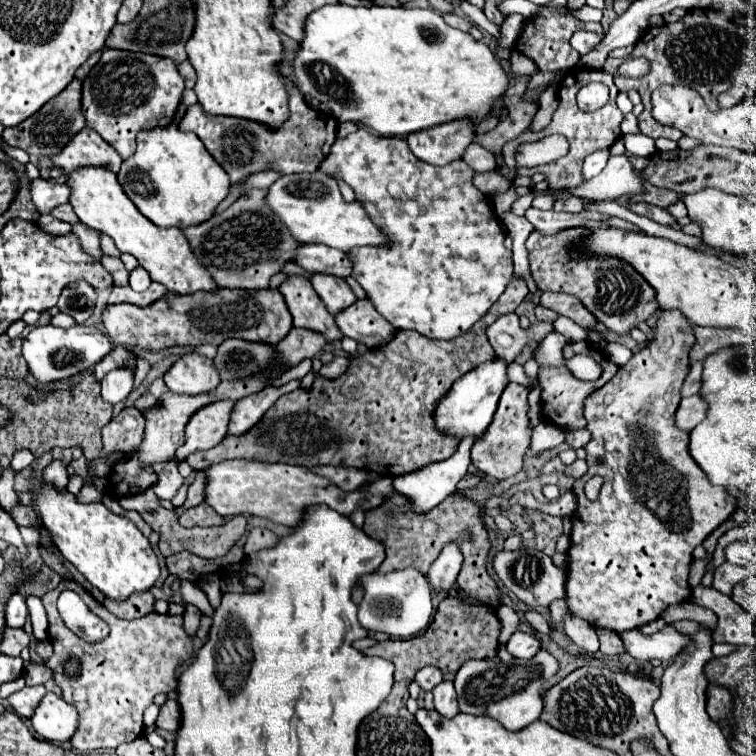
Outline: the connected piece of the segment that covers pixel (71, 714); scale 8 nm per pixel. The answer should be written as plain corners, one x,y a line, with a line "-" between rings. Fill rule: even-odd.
47,693
39,703
39,707
35,709
31,723
33,723
33,729
45,741
65,743
77,731
79,713
69,703
65,703
59,695

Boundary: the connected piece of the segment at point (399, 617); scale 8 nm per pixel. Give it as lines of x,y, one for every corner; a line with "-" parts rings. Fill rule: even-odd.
413,567
391,571
391,573
371,573
361,575
357,585
363,587
363,599
359,607
359,623
367,631
381,631
393,639
411,639
419,631
427,629
433,613
431,591
425,575

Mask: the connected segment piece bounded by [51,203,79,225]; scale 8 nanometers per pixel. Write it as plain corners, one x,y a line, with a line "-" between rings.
65,203
65,205
57,205
57,209
53,209
51,211
51,215
53,217
57,217
57,219
61,219
61,221
67,221
67,223
77,223
79,219
77,219
77,215
73,213
73,209
71,209
71,205
69,203

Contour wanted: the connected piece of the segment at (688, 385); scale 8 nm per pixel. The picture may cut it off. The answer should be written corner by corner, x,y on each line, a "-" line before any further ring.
697,361
691,365
691,371
681,389
683,395
695,395
701,391
701,371
703,371
703,361

